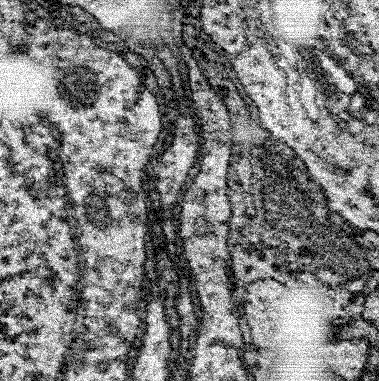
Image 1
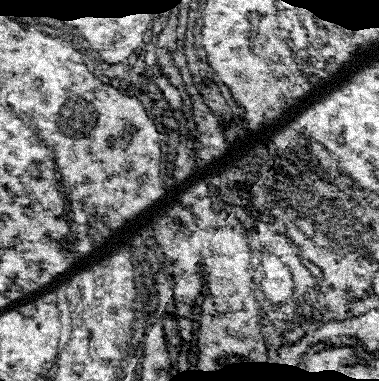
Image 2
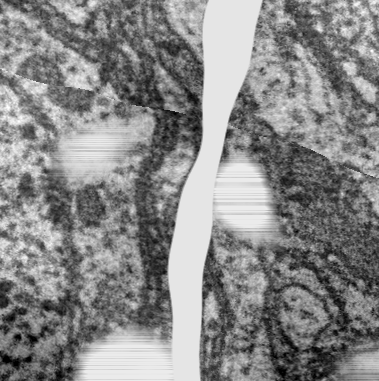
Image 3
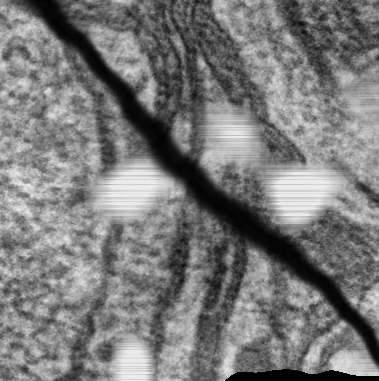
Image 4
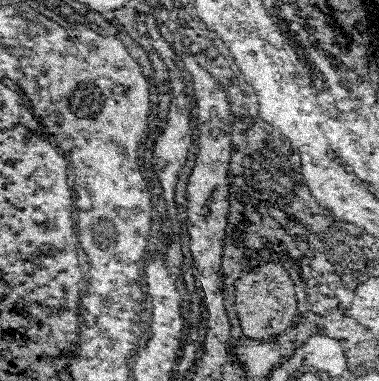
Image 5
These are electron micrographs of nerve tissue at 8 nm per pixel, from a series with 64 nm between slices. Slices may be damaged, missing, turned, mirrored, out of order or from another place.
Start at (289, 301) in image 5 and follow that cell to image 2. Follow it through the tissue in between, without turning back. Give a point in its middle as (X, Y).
(278, 286)

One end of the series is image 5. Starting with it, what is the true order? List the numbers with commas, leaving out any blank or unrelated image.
5, 4, 1, 3, 2

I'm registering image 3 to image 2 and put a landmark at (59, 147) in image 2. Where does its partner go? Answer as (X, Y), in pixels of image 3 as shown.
(53, 115)

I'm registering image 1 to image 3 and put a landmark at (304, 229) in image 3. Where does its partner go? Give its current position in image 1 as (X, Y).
(271, 222)

